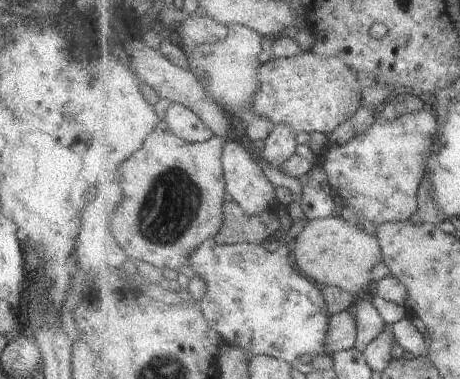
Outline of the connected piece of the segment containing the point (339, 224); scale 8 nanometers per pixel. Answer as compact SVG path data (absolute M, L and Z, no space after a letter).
M339 215L308 221L304 229L296 236L292 257L300 273L305 274L317 285L321 287L334 285L357 298L357 295L363 291L372 291L374 284L372 269L374 265L382 262L383 253L376 236L371 236L361 227L354 226Z

